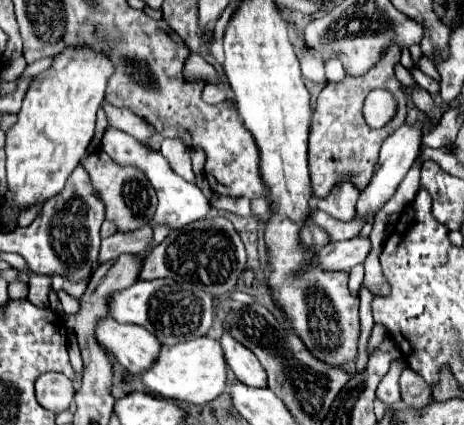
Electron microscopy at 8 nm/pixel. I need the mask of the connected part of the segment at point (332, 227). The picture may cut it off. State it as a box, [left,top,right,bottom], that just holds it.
[311,209,367,241]

